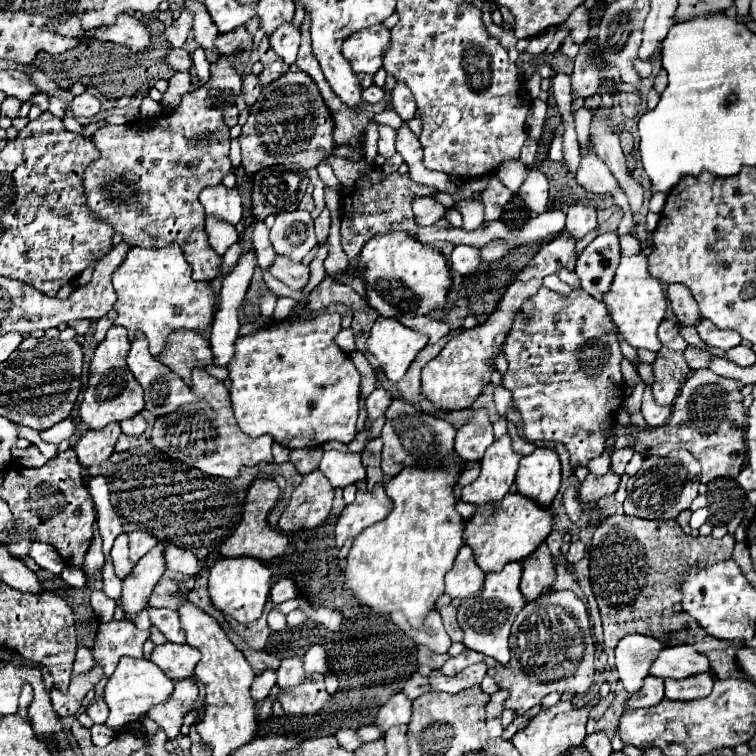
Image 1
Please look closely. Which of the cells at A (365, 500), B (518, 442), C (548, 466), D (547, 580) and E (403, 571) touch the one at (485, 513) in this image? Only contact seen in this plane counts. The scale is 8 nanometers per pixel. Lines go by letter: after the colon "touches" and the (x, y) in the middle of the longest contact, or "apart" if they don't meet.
A: apart
B: apart
C: touches (532, 500)
D: touches (532, 551)
E: touches (462, 532)

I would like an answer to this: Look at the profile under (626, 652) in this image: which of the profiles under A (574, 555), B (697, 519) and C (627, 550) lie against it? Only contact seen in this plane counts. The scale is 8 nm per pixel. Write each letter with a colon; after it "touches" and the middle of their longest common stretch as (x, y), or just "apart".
A: apart
B: apart
C: touches (643, 635)

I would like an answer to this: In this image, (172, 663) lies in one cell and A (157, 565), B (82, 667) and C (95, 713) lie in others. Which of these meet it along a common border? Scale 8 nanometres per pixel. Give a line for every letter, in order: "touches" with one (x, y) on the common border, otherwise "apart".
A: apart
B: apart
C: apart

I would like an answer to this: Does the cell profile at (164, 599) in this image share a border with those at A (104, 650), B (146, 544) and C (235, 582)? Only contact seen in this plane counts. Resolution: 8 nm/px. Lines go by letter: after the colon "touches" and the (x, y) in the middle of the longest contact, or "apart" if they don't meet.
A: apart
B: apart
C: apart

